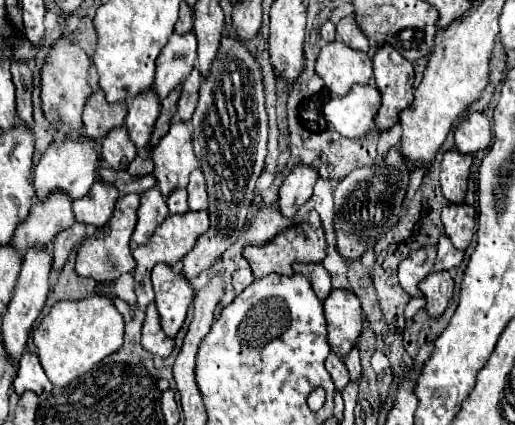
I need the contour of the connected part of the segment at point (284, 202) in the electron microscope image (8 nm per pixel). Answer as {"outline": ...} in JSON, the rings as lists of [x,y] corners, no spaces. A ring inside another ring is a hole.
{"outline":[[[298,165],[296,169],[292,169],[292,173],[284,179],[280,187],[280,199],[278,199],[284,217],[292,219],[298,213],[298,209],[312,197],[316,181],[318,181],[316,169],[306,165]]]}

